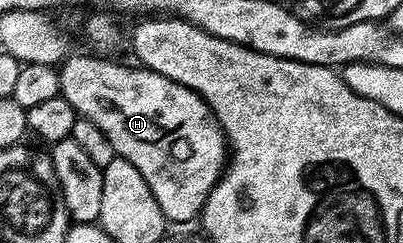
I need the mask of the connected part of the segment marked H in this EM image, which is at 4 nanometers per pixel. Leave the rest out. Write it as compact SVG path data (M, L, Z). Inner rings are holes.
M89 54L66 57L60 63L60 97L65 98L71 108L75 108L78 116L91 120L91 124L95 124L95 128L99 128L99 132L103 132L103 136L111 140L111 148L116 157L139 168L139 176L147 180L151 196L159 200L159 208L170 223L189 222L192 218L194 221L227 165L225 133L221 131L217 118L206 102L191 88L154 70L138 68L136 65L124 66L121 62L112 62L109 59L112 57Z

